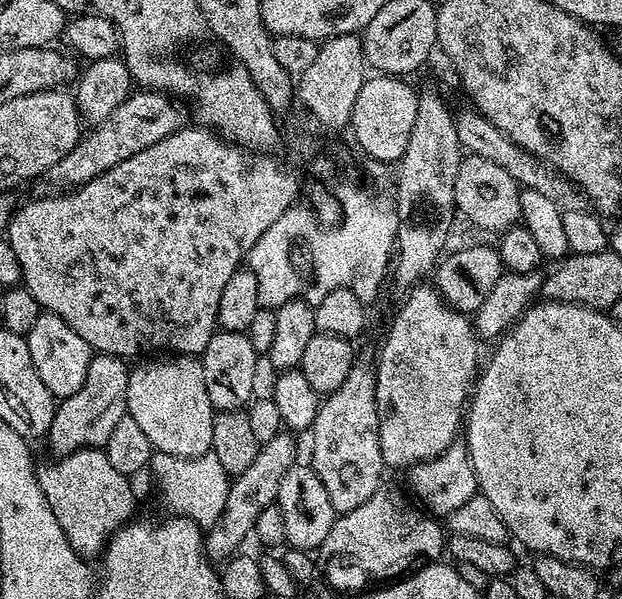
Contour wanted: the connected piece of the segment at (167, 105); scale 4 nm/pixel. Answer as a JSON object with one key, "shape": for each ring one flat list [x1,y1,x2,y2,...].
{"shape":[[136,89,128,94,106,120,98,123,88,135,80,137,79,143,53,168,48,170,45,178,51,181,55,188,74,188,83,186,89,180,101,176,109,168,121,164,121,160,129,160,129,156,137,156,145,148,153,148,157,140,165,140,173,132,184,129,187,114,183,111,184,103,161,90]]}

